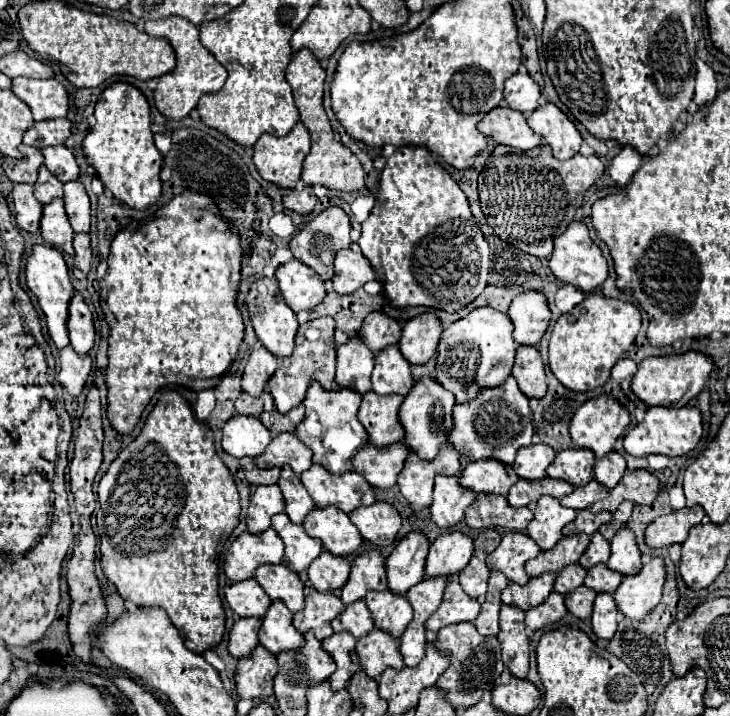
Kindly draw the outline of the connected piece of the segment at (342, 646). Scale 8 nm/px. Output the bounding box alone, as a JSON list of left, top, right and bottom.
[322,633,360,691]

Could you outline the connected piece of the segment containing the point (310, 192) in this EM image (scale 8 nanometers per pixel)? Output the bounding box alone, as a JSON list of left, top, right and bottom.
[282,185,316,215]

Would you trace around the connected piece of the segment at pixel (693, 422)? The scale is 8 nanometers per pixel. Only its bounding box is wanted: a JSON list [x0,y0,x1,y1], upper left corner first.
[624,405,702,457]

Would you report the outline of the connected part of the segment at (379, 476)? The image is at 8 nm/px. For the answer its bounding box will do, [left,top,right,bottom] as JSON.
[352,443,408,489]

